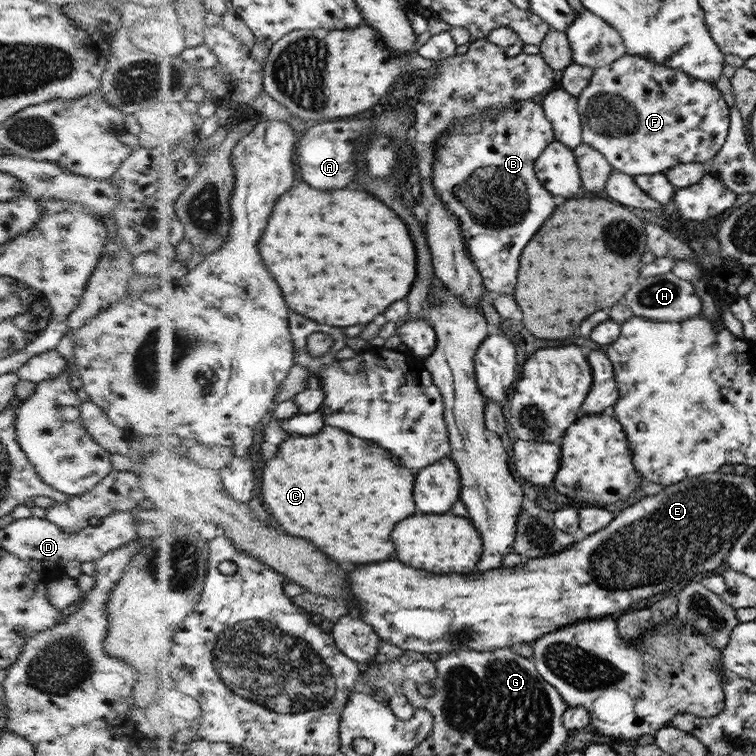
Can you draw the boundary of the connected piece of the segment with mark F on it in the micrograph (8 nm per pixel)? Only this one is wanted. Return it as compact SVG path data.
M626 54L612 64L593 69L590 82L577 98L583 119L583 144L602 153L614 171L633 177L664 173L685 162L707 164L720 152L730 128L728 104L716 88L712 90L712 84L642 55Z

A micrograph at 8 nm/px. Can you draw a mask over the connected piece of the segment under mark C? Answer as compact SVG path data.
M326 425L316 436L291 435L282 450L266 468L264 494L274 518L290 532L316 542L326 554L342 562L380 562L396 554L392 528L412 516L414 510L414 472L404 466L400 456L380 448L378 443L358 438L339 426Z

